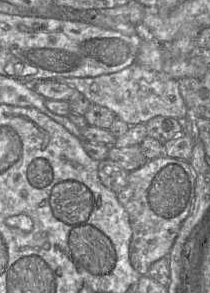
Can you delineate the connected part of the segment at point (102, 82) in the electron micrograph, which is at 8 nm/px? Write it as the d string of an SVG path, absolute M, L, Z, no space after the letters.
M136 62L118 72L96 77L59 77L48 80L70 85L92 104L110 109L116 118L130 126L147 123L157 116L181 119L190 115L189 108L181 96L178 80L165 72L148 69Z

